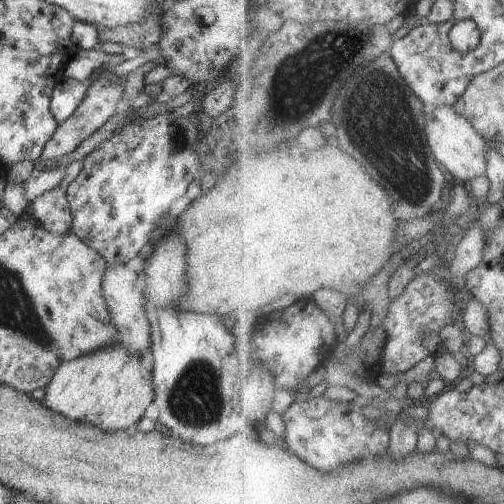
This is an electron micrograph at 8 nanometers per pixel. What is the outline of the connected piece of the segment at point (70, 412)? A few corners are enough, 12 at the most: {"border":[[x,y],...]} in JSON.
{"border":[[118,344],[61,364],[41,403],[131,432],[154,400],[142,356]]}

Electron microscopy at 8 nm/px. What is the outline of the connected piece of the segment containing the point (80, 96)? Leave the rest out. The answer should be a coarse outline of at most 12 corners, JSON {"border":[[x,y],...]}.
{"border":[[70,77],[53,88],[50,112],[58,123],[70,118],[86,97],[88,82]]}

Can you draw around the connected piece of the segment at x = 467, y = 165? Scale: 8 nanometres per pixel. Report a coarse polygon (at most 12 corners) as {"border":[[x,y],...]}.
{"border":[[453,106],[429,110],[436,158],[456,180],[488,177],[491,142]]}

